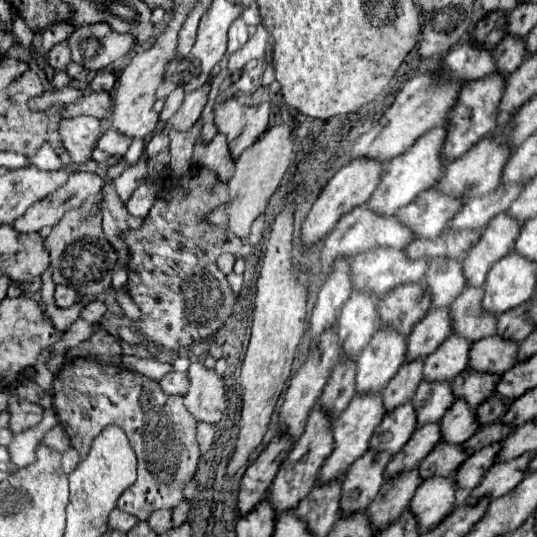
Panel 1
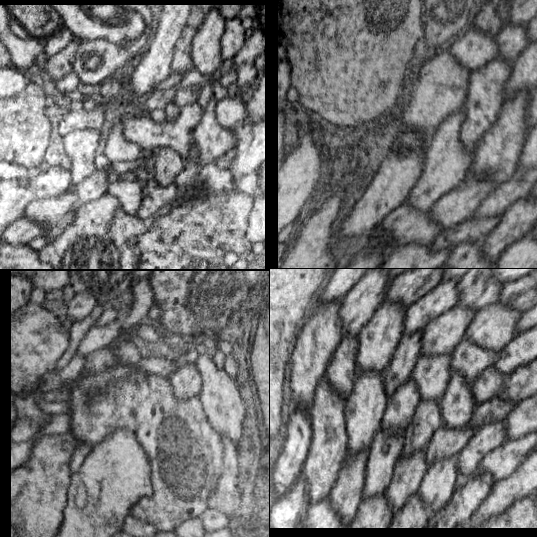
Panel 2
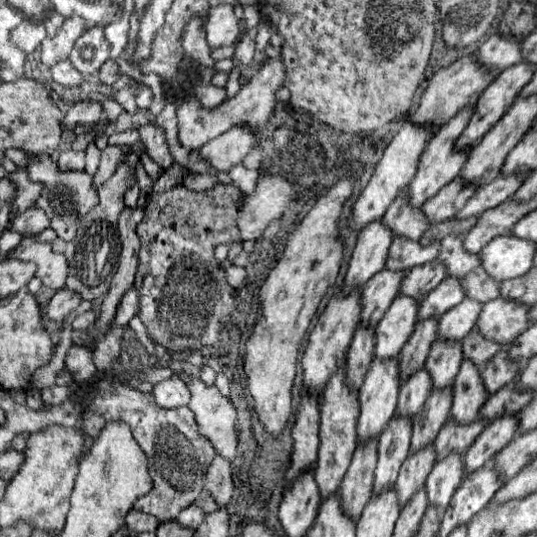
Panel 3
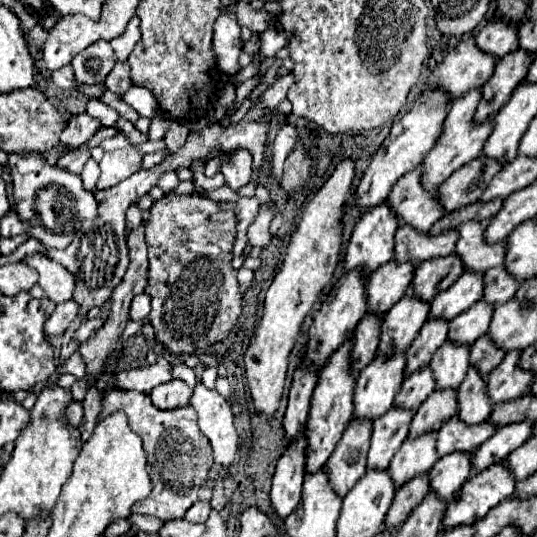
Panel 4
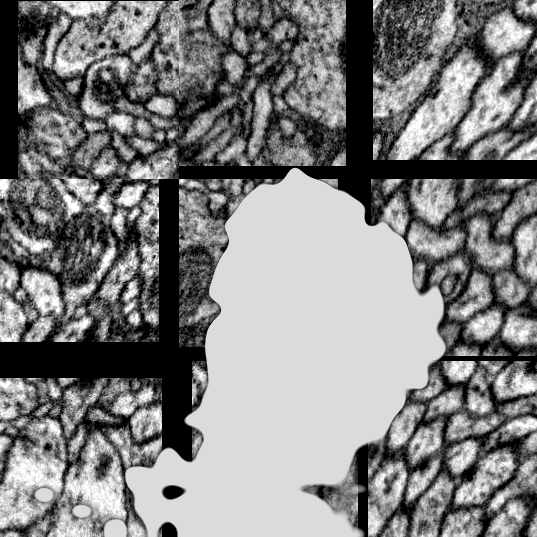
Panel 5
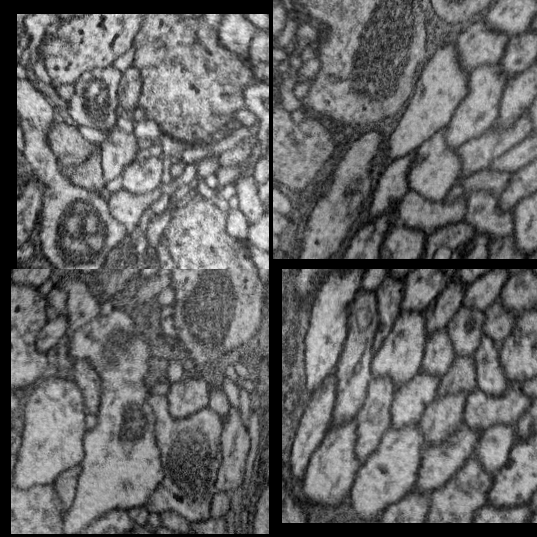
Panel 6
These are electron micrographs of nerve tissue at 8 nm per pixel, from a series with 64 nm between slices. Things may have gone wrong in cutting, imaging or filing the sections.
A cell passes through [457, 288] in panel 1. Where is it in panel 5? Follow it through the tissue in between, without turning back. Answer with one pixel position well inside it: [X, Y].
[486, 253]

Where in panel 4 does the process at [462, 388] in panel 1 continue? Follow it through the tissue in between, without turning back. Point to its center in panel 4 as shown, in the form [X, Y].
[485, 354]

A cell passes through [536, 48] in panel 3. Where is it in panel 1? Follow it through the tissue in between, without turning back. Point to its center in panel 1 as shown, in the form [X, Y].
[508, 55]

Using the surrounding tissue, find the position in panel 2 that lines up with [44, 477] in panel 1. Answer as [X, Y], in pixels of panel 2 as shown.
[41, 479]

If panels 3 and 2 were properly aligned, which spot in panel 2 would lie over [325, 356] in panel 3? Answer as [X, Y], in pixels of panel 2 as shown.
[316, 347]

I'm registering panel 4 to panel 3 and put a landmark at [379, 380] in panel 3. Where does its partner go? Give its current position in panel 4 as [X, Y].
[372, 384]

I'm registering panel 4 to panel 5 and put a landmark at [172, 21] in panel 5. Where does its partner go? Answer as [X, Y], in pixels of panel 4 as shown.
[151, 19]

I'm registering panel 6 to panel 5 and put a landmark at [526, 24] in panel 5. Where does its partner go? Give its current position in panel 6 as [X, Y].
[489, 46]

